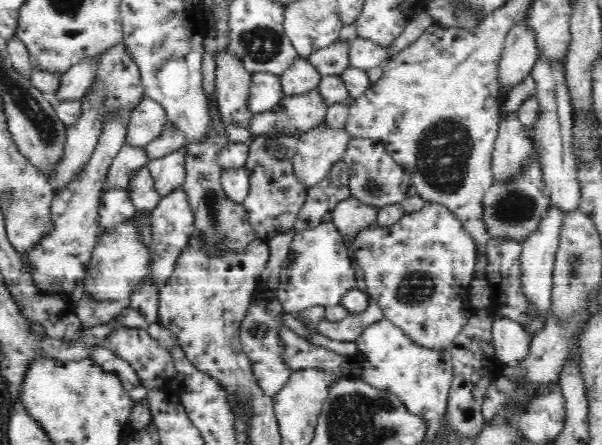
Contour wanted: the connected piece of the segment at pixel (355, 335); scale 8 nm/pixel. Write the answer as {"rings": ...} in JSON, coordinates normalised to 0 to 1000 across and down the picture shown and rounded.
{"rings":[[[616,676],[613,694],[606,703],[600,703],[600,708],[580,706],[576,717],[570,717],[563,726],[553,726],[540,717],[530,737],[533,753],[545,757],[550,766],[593,769],[605,755],[606,739],[613,739],[618,730],[636,719],[636,703]]]}

